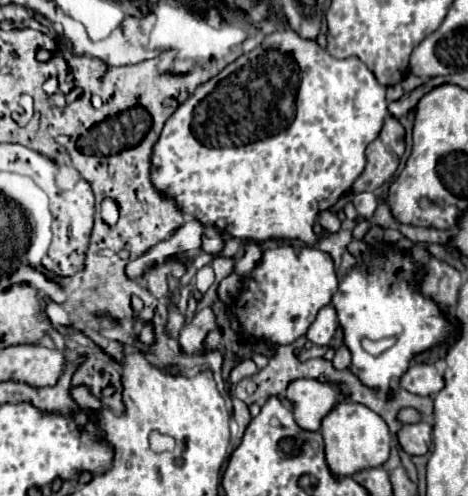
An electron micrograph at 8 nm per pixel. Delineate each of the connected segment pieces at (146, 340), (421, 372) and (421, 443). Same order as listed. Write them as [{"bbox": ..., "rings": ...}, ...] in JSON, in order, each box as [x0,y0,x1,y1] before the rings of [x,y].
[{"bbox":[137,323,155,345],"rings":[[[145,323],[137,335],[137,341],[141,345],[153,345],[155,343],[155,331],[153,331],[153,325],[151,323]]]},{"bbox":[399,363,443,395],"rings":[[[415,363],[401,375],[399,385],[415,395],[435,395],[443,389],[443,377],[439,377],[433,365]]]},{"bbox":[397,421,431,455],"rings":[[[419,421],[415,425],[403,425],[397,433],[399,445],[409,455],[425,455],[431,445],[431,425],[427,421]]]}]

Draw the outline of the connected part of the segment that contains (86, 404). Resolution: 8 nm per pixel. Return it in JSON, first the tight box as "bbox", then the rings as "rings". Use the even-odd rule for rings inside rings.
{"bbox":[71,387,101,409],"rings":[[[73,387],[71,389],[71,397],[73,401],[81,407],[81,409],[99,409],[101,407],[101,401],[97,397],[93,397],[87,387]]]}

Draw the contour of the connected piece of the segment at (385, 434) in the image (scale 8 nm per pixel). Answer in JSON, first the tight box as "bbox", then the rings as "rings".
{"bbox":[321,403,391,477],"rings":[[[339,403],[335,409],[323,419],[321,435],[325,439],[325,459],[329,465],[329,471],[335,477],[351,477],[357,473],[357,469],[369,469],[369,467],[381,467],[389,459],[391,449],[391,433],[385,421],[377,413],[373,413],[369,407],[359,403]]]}

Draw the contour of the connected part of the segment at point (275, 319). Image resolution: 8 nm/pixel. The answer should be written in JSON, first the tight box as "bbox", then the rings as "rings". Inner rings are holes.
{"bbox":[229,245,339,345],"rings":[[[283,245],[263,249],[261,261],[243,277],[241,289],[229,305],[229,313],[239,321],[245,341],[267,339],[275,345],[289,345],[307,333],[321,307],[329,305],[339,279],[329,253],[309,245]]]}

